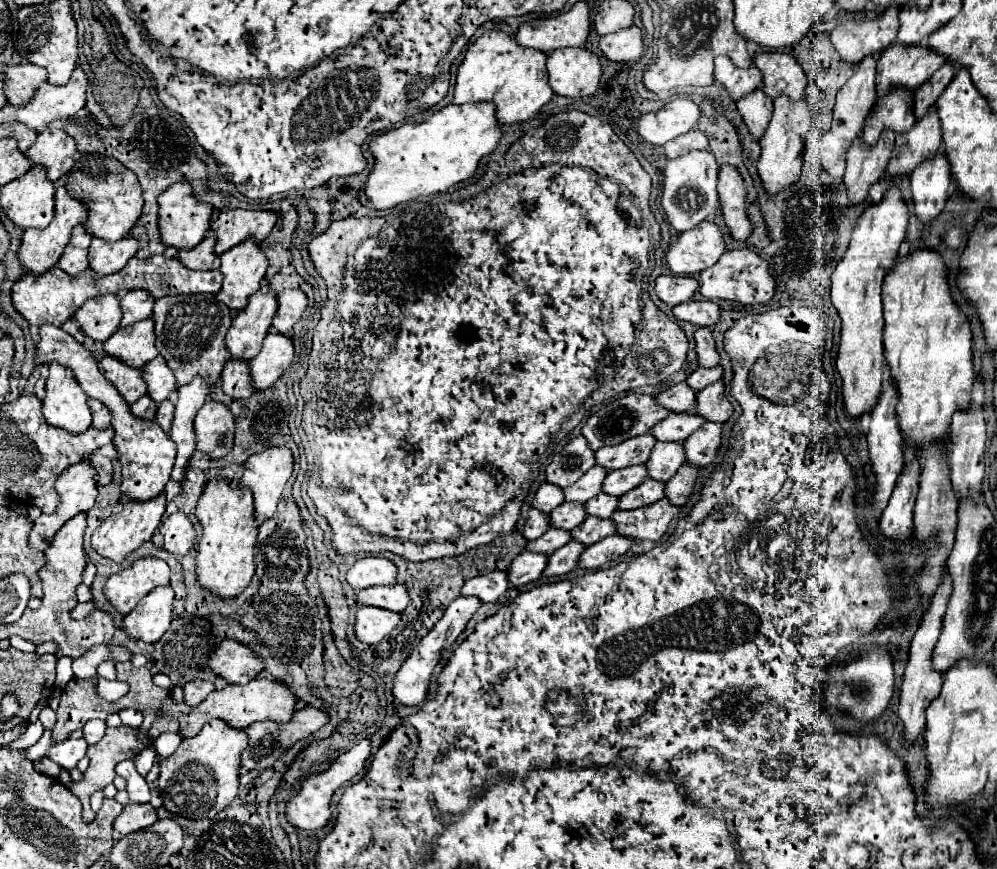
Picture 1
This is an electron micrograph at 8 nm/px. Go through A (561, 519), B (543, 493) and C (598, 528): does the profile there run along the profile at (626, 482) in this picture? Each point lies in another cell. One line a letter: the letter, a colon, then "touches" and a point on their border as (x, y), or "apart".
A: apart
B: apart
C: apart

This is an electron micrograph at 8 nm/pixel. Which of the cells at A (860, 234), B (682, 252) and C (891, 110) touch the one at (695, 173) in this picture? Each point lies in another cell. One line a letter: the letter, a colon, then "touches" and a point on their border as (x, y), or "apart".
A: apart
B: touches (696, 225)
C: apart

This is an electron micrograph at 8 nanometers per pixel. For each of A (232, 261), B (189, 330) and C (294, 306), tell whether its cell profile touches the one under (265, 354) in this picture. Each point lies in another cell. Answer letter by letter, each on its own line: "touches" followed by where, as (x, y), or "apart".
A: apart
B: apart
C: touches (279, 333)

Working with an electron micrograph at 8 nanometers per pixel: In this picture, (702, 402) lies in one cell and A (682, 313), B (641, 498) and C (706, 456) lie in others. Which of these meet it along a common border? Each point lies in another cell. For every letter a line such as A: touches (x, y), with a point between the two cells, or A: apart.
A: apart
B: apart
C: touches (713, 422)

